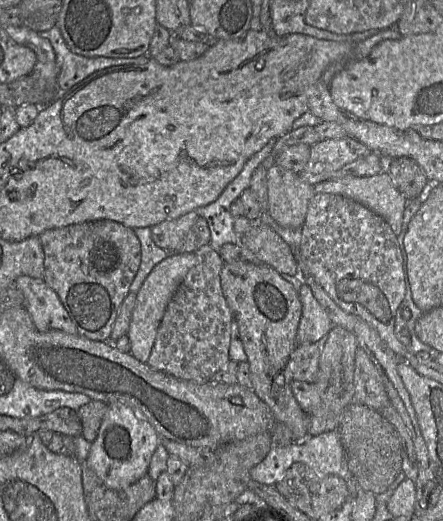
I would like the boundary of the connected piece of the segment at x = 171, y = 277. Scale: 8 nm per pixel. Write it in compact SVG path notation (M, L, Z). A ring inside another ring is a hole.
M194 252L171 253L153 268L137 292L127 335L131 345L130 354L140 362L147 363L166 308L186 274L196 262Z

